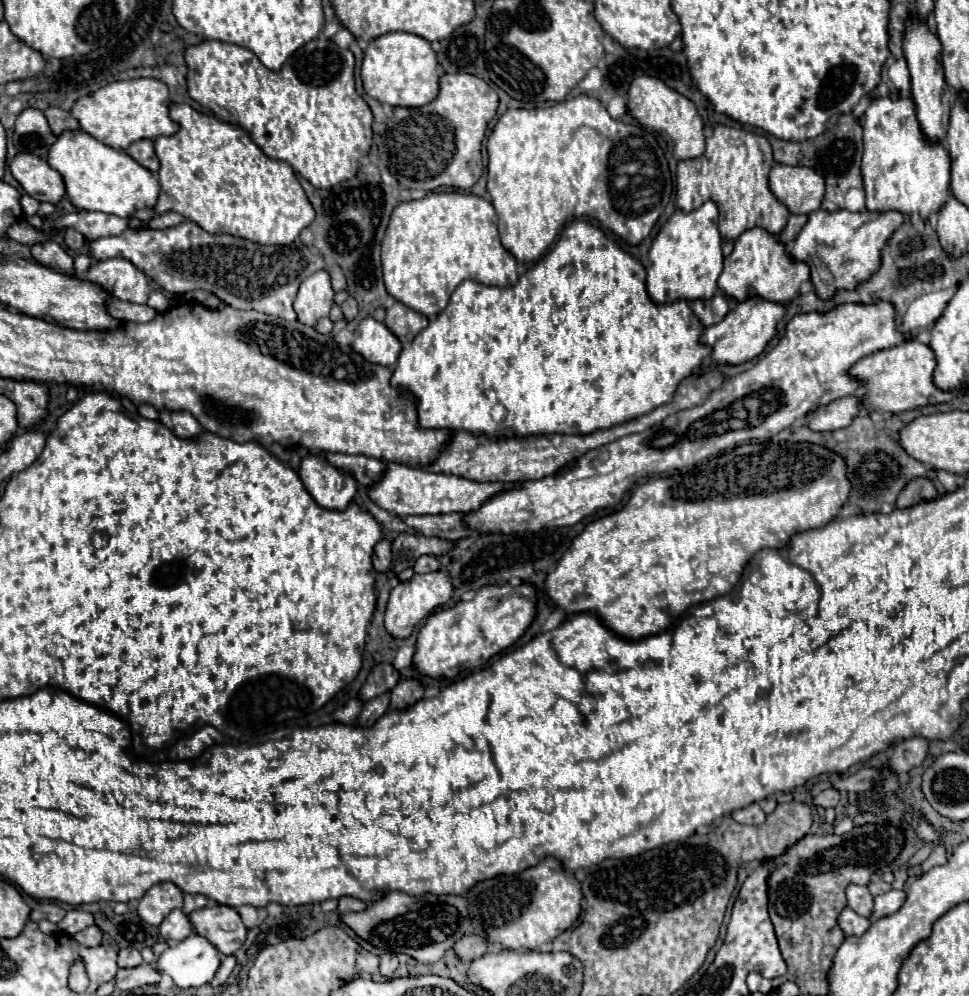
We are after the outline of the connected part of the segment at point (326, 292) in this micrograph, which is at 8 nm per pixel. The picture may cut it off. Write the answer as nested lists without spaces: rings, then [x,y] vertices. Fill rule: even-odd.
[[[316,272],[300,284],[298,296],[294,300],[294,310],[298,322],[306,326],[316,326],[320,318],[326,318],[334,306],[334,290],[328,272]]]

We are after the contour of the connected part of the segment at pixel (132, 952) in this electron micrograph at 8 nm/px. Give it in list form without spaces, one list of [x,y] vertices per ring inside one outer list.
[[[124,948],[118,952],[118,968],[134,968],[142,964],[142,956],[136,948]]]

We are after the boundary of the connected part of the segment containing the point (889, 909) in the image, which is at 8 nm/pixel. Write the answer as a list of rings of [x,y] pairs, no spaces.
[[[890,890],[886,894],[880,894],[874,898],[874,910],[872,910],[872,920],[890,916],[898,912],[898,908],[904,904],[906,892],[904,890]]]

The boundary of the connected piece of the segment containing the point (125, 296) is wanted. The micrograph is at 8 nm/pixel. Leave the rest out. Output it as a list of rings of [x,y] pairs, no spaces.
[[[122,258],[96,262],[86,278],[118,300],[146,304],[150,294],[148,278],[132,262]]]

